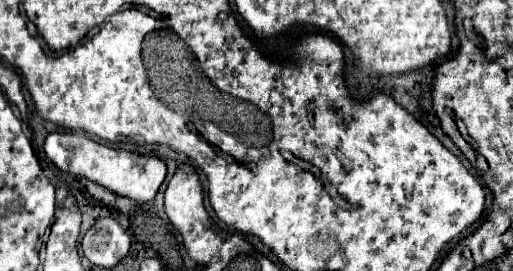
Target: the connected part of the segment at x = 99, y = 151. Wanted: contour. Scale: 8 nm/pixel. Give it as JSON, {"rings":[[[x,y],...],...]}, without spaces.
{"rings":[[[52,132],[44,142],[44,152],[50,162],[54,162],[62,172],[84,176],[104,188],[108,188],[112,194],[118,194],[122,198],[134,200],[138,204],[152,202],[160,184],[166,178],[166,164],[158,160],[156,156],[138,156],[126,150],[114,150],[108,146],[102,146],[86,136],[78,134],[60,134]]]}

